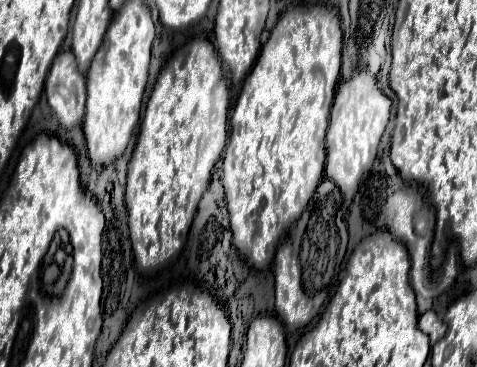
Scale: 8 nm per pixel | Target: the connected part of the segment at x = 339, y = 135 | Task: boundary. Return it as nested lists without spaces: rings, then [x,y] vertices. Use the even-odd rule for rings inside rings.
[[[360,70],[350,80],[340,82],[336,90],[334,106],[330,112],[330,126],[326,132],[324,172],[348,200],[352,200],[352,196],[356,194],[360,178],[372,168],[380,136],[390,118],[390,106],[390,98],[382,94],[376,76],[372,76],[368,70]]]

